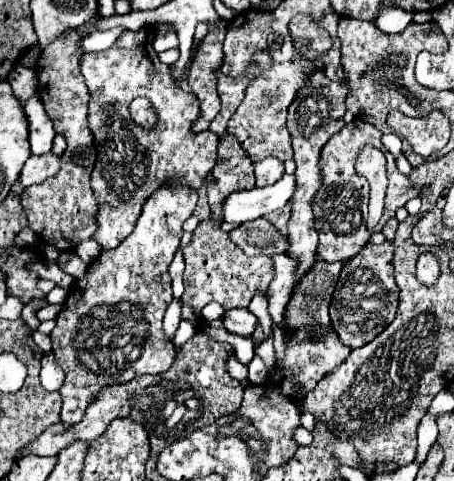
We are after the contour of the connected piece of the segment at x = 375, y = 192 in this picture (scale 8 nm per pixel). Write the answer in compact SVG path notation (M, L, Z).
M366 144L358 152L356 170L358 170L358 174L362 174L370 182L366 225L371 229L380 221L382 208L384 208L384 192L386 192L386 186L388 186L388 180L386 180L386 158L378 148Z

